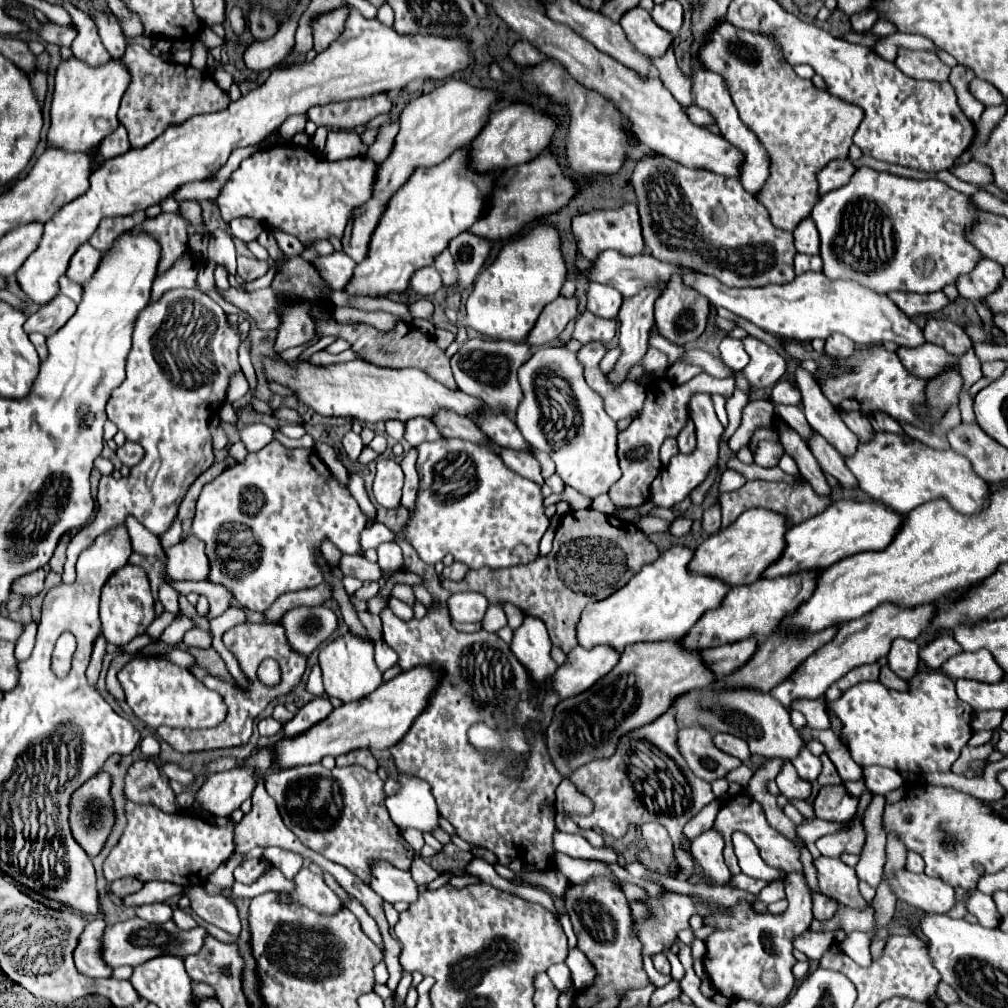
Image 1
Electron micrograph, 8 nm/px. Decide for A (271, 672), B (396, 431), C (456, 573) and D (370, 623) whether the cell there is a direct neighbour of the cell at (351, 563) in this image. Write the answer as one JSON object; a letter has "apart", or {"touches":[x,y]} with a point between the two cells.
{"A":"apart","B":"apart","C":"apart","D":"apart"}

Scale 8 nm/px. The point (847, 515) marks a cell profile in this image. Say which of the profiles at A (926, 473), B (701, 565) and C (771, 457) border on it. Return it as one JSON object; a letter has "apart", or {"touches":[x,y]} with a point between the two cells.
{"A":{"touches":[889,507]},"B":{"touches":[780,555]},"C":"apart"}

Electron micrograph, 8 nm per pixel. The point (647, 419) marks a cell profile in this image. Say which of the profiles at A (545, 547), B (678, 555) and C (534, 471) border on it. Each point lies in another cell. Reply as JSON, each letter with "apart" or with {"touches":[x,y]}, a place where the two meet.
{"A":"apart","B":"apart","C":"apart"}

